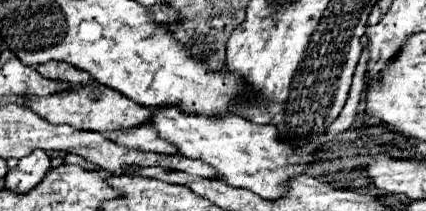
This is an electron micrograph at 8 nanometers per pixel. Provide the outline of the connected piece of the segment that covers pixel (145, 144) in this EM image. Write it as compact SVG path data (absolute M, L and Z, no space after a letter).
M152 125L128 129L128 133L106 133L106 137L118 141L124 147L132 147L138 151L154 151L154 153L166 153L166 155L178 153L178 149L170 141L162 139Z

